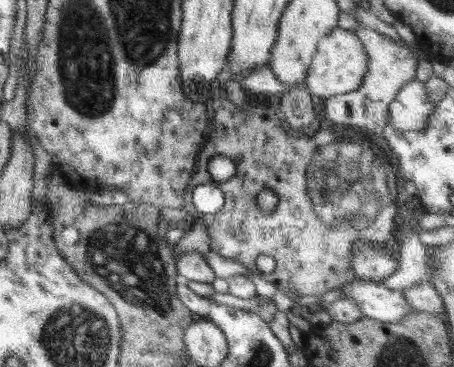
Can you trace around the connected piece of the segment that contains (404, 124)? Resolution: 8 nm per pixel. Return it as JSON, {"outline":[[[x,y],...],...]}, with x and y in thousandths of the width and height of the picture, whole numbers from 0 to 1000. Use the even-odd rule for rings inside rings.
{"outline":[[[914,213],[892,229],[872,259],[872,267],[857,283],[857,335],[872,354],[930,357],[941,349],[949,327],[963,324],[965,289],[945,275],[938,262],[936,223]]]}

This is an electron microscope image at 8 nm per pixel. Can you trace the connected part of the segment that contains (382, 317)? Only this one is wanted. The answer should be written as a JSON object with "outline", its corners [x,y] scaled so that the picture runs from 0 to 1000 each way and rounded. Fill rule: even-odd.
{"outline":[[[784,757],[780,766],[764,771],[756,785],[760,812],[773,812],[780,828],[797,847],[800,861],[819,866],[837,877],[870,880],[905,853],[910,839],[894,823],[892,807],[883,790],[855,785],[846,771],[826,766],[804,766]]]}

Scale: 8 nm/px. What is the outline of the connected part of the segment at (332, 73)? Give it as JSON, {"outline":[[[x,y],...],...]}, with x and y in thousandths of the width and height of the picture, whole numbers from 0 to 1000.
{"outline":[[[740,74],[727,93],[709,101],[689,147],[683,185],[672,213],[672,240],[692,262],[720,270],[784,245],[806,202],[813,158],[782,84]]]}

